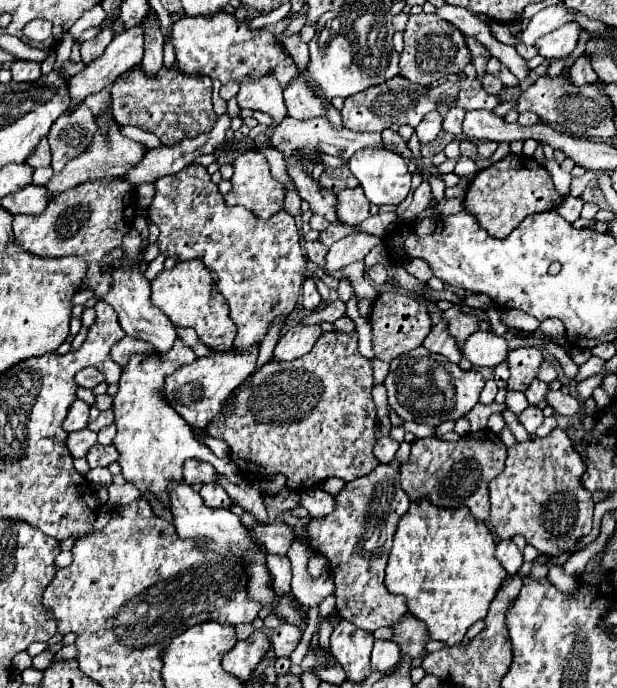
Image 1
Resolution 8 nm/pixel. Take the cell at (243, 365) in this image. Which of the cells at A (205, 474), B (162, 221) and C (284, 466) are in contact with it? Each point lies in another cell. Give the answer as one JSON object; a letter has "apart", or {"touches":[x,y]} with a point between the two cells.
{"A":"apart","B":{"touches":[248,348]},"C":{"touches":[238,386]}}

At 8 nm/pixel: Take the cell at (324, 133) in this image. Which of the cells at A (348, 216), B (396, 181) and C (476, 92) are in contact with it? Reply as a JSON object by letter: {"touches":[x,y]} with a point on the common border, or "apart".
{"A":"apart","B":{"touches":[365,148]},"C":{"touches":[360,131]}}

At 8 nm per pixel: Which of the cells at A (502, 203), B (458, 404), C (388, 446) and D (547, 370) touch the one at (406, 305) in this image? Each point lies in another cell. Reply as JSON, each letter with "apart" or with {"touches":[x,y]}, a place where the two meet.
{"A":"apart","B":{"touches":[405,352]},"C":"apart","D":"apart"}

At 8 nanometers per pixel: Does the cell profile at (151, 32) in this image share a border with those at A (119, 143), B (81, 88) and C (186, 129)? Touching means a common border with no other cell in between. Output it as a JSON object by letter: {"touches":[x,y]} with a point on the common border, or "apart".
{"A":"apart","B":{"touches":[143,43]},"C":{"touches":[148,76]}}

